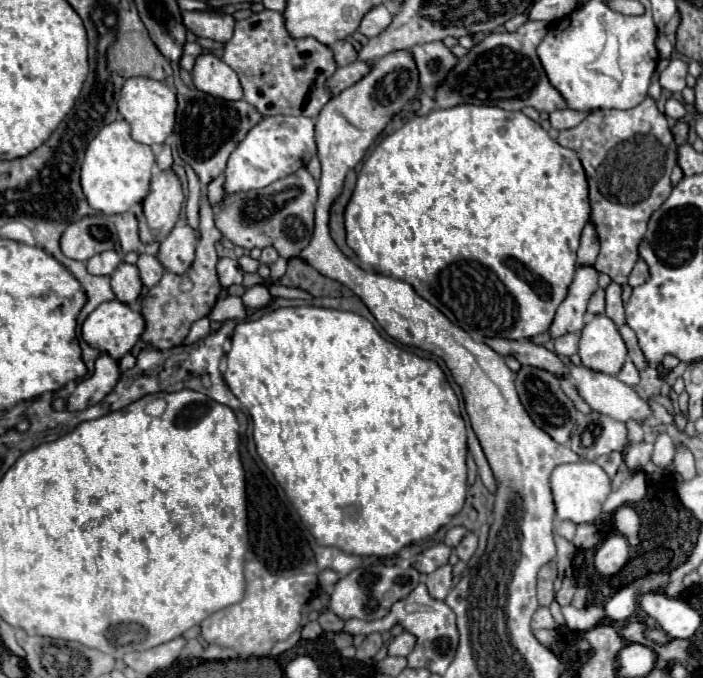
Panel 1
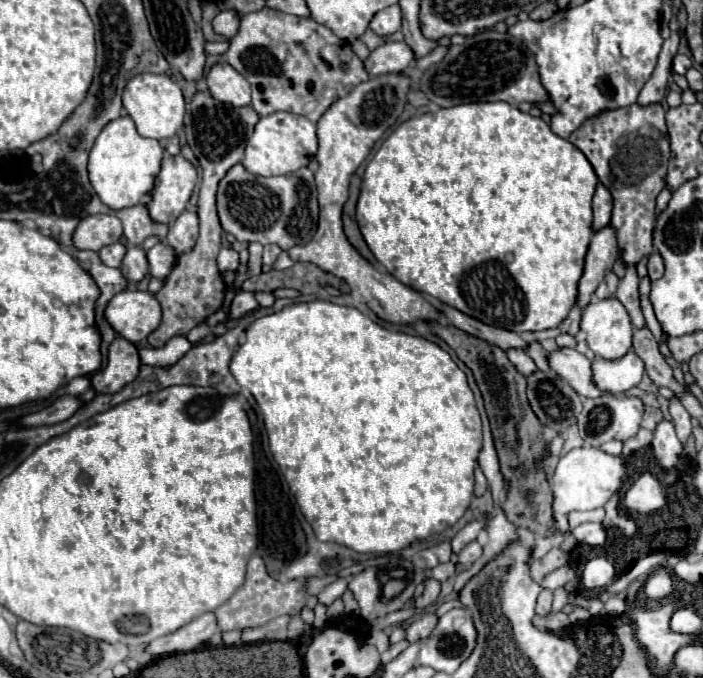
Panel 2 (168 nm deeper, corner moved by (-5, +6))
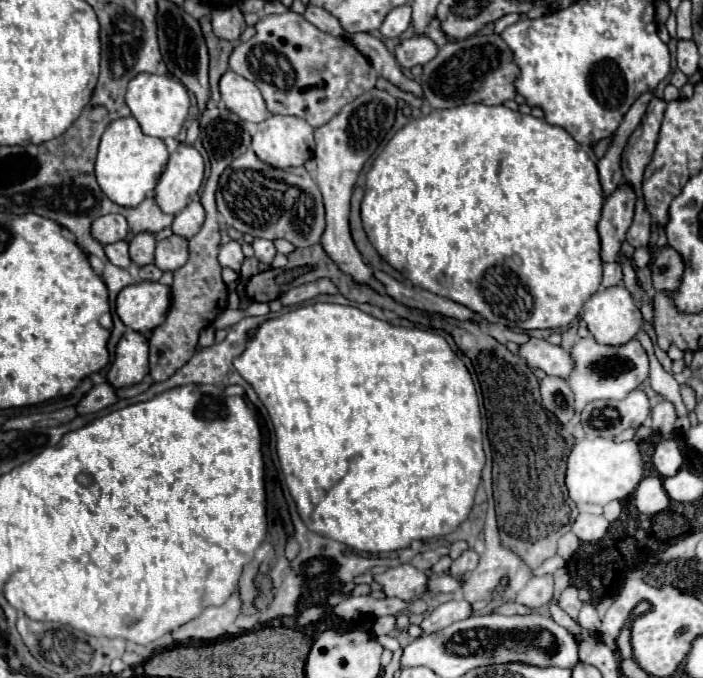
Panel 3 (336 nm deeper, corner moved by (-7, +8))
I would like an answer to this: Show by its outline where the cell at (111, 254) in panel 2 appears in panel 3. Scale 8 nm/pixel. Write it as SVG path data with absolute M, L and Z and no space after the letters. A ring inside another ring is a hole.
M117 241L117 243L111 243L111 245L105 245L105 253L107 253L109 261L113 265L117 265L117 267L127 269L131 265L131 257L129 257L129 249L127 249L125 241Z

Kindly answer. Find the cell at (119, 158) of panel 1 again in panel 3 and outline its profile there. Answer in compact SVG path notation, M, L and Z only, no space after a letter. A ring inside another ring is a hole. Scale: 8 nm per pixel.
M125 117L109 123L101 137L99 155L95 163L95 175L103 193L117 205L137 207L149 191L155 189L165 165L167 165L167 147L161 139L149 137L141 131L135 117Z

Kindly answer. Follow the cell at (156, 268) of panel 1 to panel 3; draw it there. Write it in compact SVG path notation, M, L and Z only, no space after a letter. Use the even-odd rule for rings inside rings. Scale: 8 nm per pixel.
M171 235L163 241L157 243L155 251L155 265L161 271L175 271L179 269L185 261L189 259L189 249L187 249L187 239L179 235Z

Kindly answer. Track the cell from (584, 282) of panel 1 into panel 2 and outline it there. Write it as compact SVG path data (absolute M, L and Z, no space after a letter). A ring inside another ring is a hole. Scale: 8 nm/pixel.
M605 227L605 229L593 233L589 251L585 257L585 269L579 279L577 307L583 309L589 305L591 295L595 293L595 289L601 283L601 279L605 277L605 273L611 271L617 257L619 257L619 251L617 251L617 243L615 243L615 231L611 227Z

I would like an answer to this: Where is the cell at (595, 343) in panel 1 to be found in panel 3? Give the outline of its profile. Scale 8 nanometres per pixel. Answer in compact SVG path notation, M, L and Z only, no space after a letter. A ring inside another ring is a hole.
M623 285L599 289L597 293L593 293L583 305L583 321L587 323L591 335L603 345L623 345L631 341L643 325L641 311L635 305L631 293Z

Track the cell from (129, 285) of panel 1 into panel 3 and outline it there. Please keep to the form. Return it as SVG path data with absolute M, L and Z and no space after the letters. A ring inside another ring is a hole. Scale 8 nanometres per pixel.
M141 231L129 241L129 253L133 263L139 267L153 263L153 253L155 253L155 235L151 231Z

